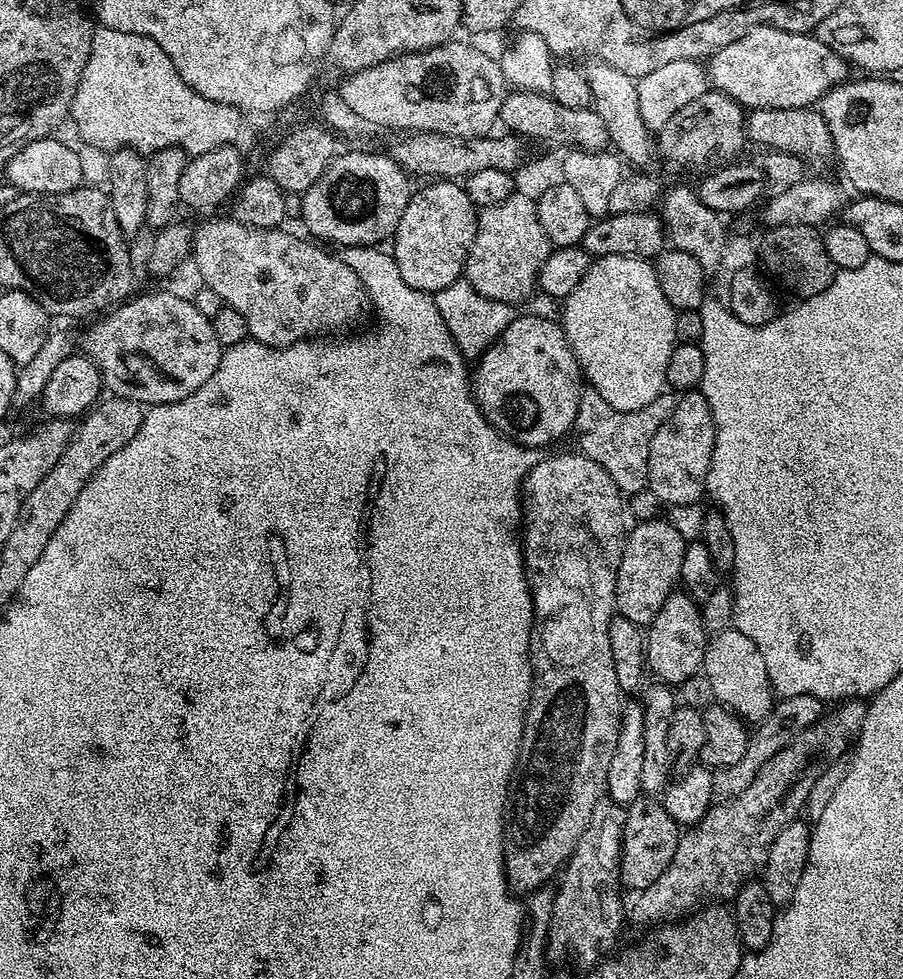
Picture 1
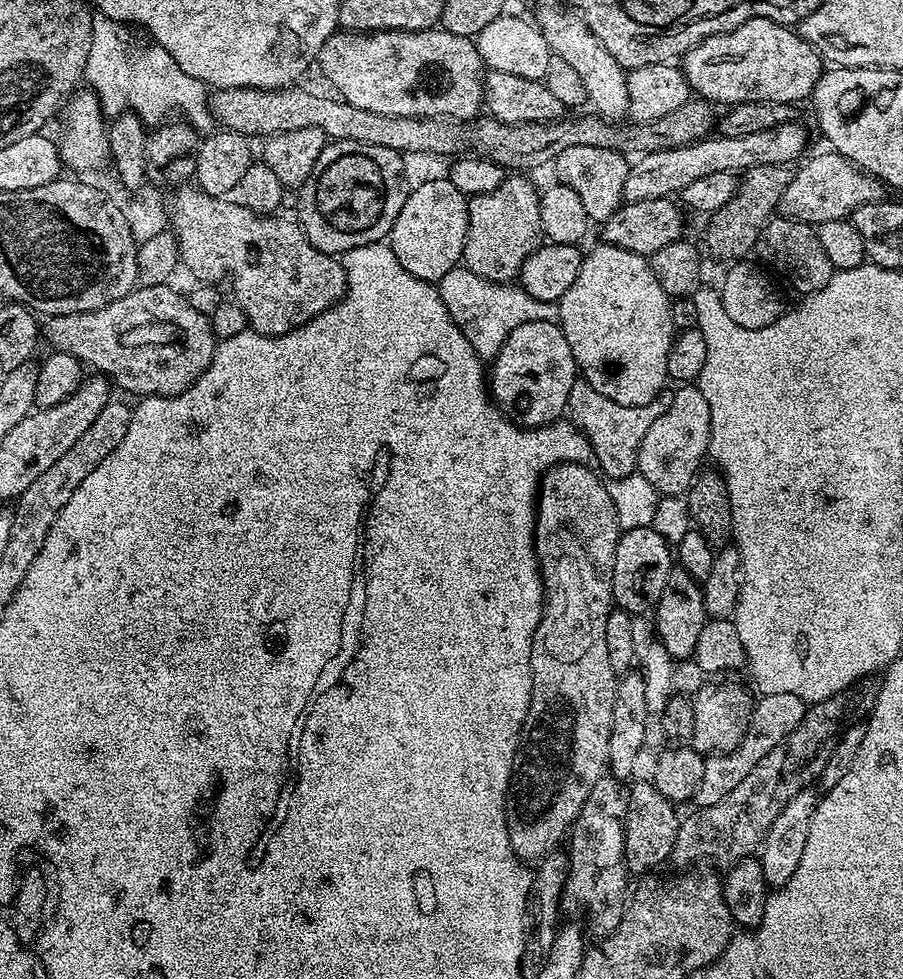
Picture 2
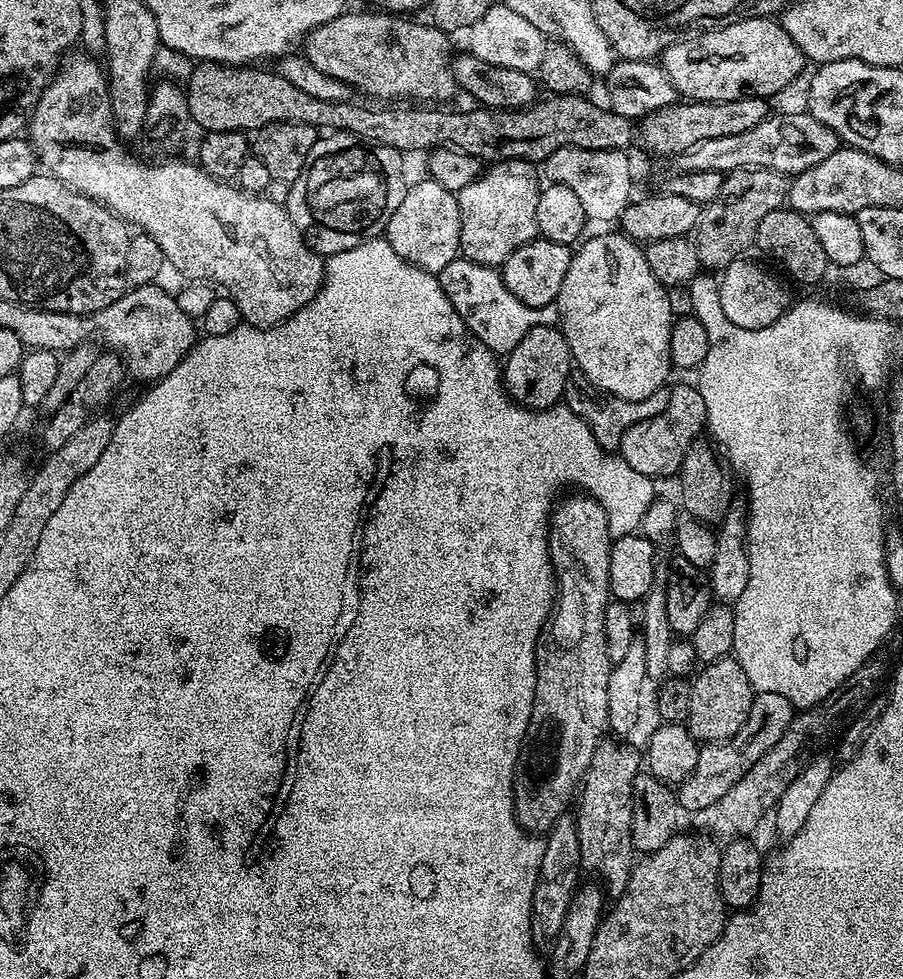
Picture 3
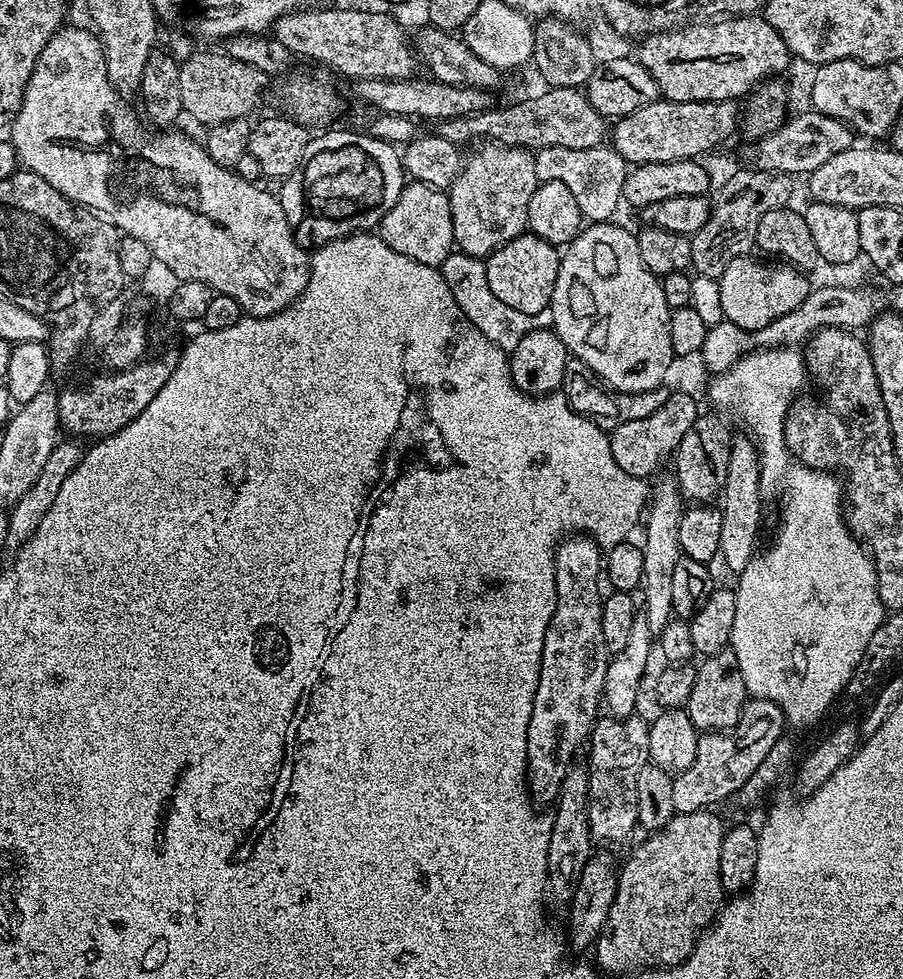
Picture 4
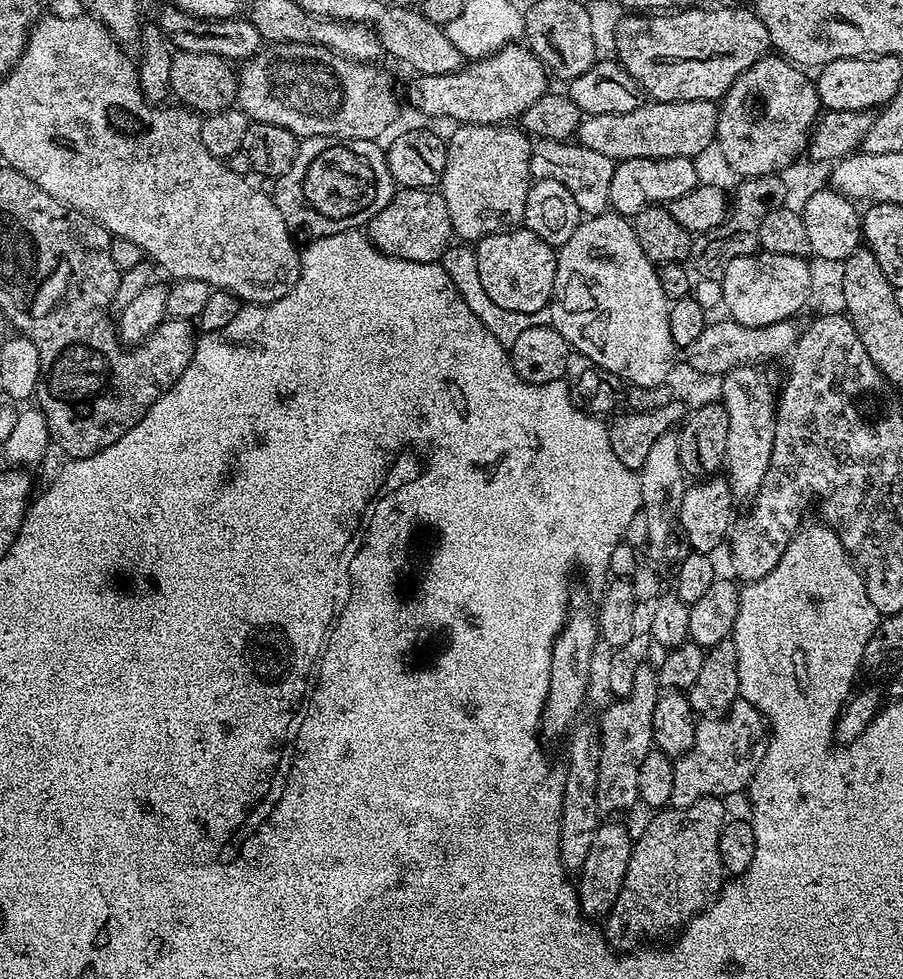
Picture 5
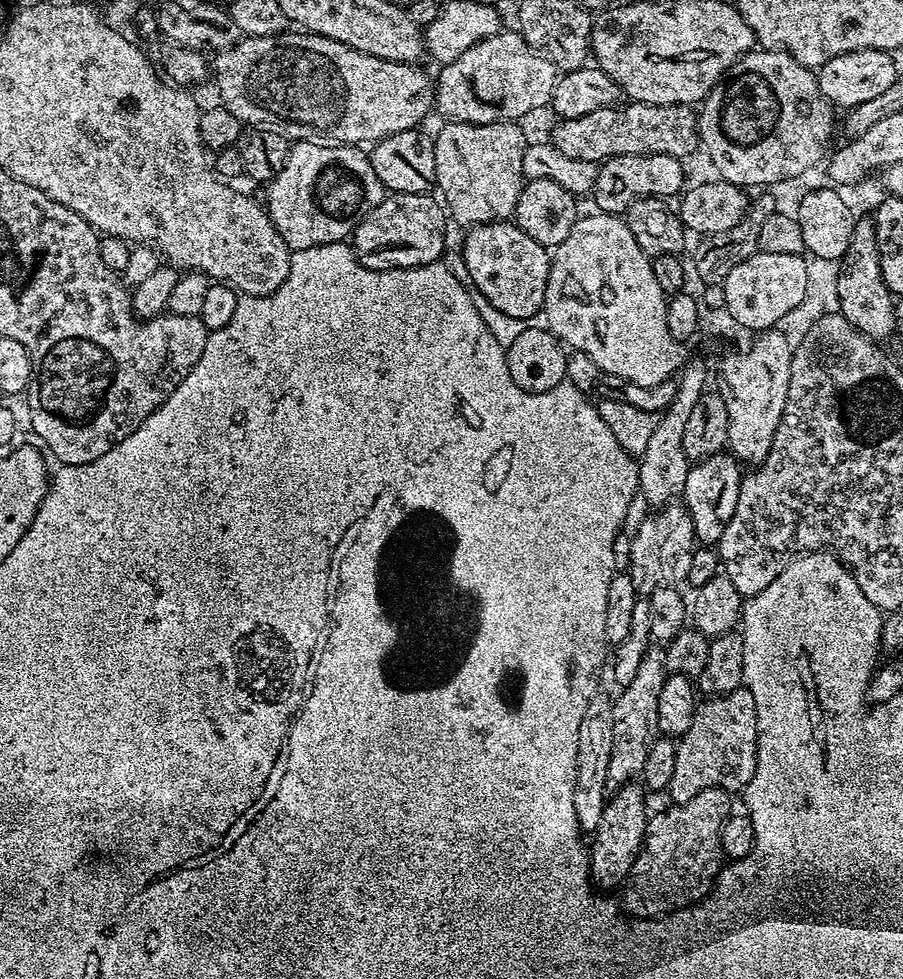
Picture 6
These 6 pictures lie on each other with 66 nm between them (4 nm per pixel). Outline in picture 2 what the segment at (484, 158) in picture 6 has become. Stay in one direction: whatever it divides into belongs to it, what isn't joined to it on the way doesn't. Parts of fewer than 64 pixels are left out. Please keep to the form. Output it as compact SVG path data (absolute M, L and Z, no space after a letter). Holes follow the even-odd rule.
M505 175L493 192L473 196L468 201L468 229L462 264L494 283L515 281L528 255L542 244L540 192L524 176L527 175Z

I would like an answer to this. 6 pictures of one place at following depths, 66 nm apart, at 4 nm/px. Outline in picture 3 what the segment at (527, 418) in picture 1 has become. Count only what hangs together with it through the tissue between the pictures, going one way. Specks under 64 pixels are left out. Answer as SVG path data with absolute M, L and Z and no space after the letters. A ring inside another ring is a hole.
M556 326L537 327L530 329L506 356L502 364L502 379L508 395L523 408L552 410L561 403L566 378L573 370L572 352L563 331Z

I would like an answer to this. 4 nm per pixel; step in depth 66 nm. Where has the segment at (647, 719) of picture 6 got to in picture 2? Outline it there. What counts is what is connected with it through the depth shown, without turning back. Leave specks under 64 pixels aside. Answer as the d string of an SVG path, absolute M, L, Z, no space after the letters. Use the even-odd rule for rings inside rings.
M605 774L590 790L582 810L572 823L568 853L568 877L560 907L569 917L584 916L587 931L603 938L615 932L622 922L630 899L628 864L624 861L624 823L628 809L628 793L621 781Z

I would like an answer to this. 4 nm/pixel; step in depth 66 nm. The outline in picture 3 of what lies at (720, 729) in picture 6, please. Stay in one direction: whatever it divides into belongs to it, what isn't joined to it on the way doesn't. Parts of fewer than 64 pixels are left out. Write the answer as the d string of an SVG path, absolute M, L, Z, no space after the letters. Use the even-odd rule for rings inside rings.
M756 692L742 730L738 730L734 738L719 744L704 744L701 747L698 766L694 766L694 770L678 786L681 809L691 814L718 802L718 798L722 798L722 794L726 794L726 790L730 790L730 786L734 786L734 782L738 782L742 774L749 772L754 762L758 762L758 758L762 758L762 754L766 754L766 750L770 750L770 746L774 746L774 742L778 742L782 734L786 734L793 715L791 702L782 698L782 694Z

